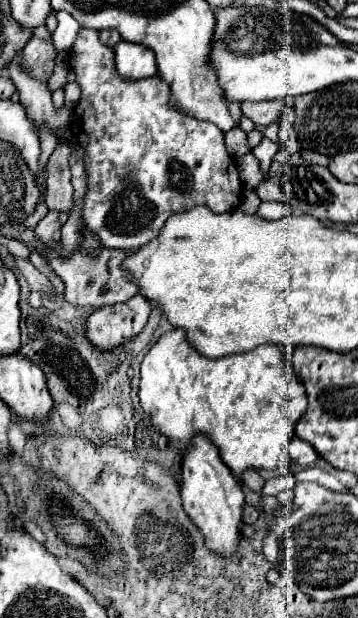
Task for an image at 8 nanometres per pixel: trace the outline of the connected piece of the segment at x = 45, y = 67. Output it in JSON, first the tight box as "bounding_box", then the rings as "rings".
{"bounding_box":[22,37,58,81],"rings":[[[32,37],[22,49],[22,53],[24,53],[24,65],[30,69],[30,73],[40,81],[48,81],[58,57],[54,43],[40,37]]]}

